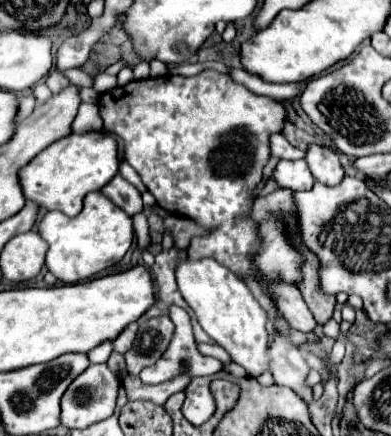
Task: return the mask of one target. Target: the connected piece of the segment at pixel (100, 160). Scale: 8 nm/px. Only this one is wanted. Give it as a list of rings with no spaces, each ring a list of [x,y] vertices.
[[[105,131],[85,135],[71,133],[43,149],[37,157],[23,165],[19,169],[19,181],[27,201],[33,201],[43,209],[57,209],[73,217],[81,211],[83,197],[107,185],[117,169],[117,141],[113,135]]]

